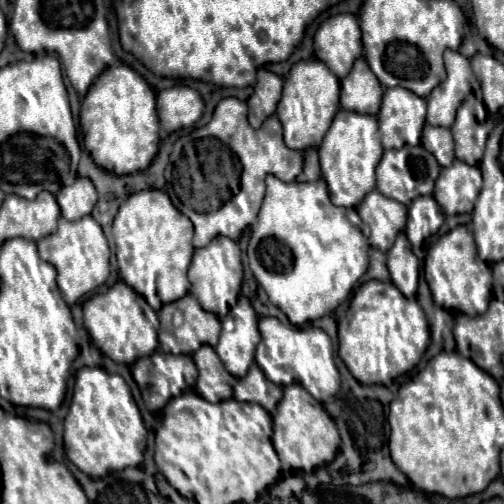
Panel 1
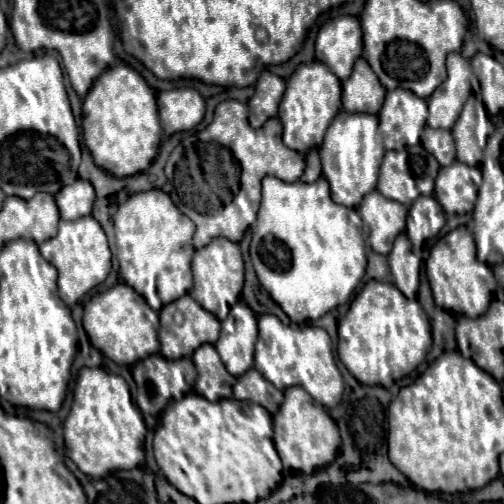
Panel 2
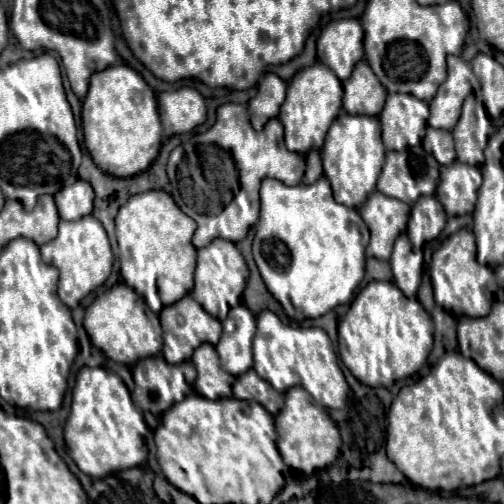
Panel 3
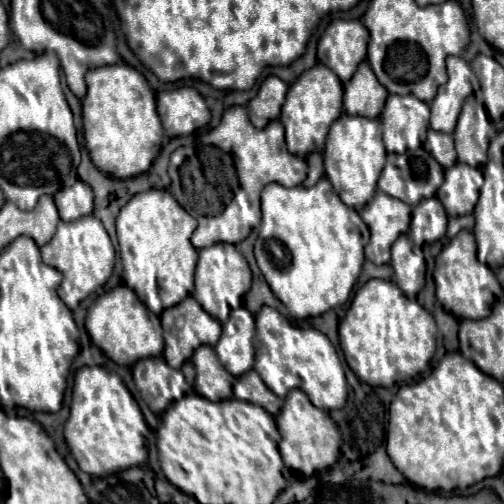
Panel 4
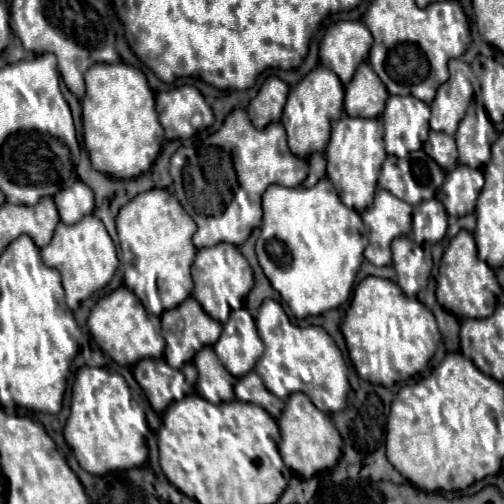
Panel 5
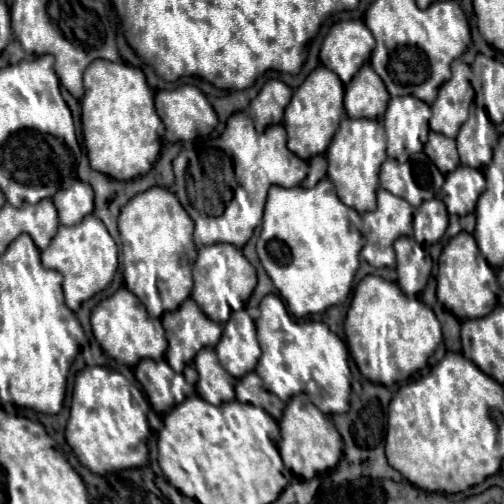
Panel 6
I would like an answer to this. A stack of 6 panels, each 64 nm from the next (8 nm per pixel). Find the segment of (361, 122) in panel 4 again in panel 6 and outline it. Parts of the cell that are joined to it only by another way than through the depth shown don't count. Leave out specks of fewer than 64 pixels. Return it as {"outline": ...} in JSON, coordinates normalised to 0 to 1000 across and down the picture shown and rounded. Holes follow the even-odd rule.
{"outline":[[[683,234],[671,262],[663,266],[651,298],[651,353],[667,369],[667,381],[683,405],[702,413],[710,425],[734,421],[746,413],[746,377],[754,329],[766,317],[766,266],[754,238],[698,238]]]}

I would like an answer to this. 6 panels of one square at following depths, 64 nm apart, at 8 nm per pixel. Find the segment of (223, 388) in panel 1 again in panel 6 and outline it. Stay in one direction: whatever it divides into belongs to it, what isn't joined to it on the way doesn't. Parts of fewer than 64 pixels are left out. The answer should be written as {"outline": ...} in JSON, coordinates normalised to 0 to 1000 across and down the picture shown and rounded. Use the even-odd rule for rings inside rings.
{"outline":[[[401,690],[385,710],[385,726],[393,734],[389,774],[409,798],[437,806],[452,794],[464,794],[468,750],[437,726],[421,690]]]}

